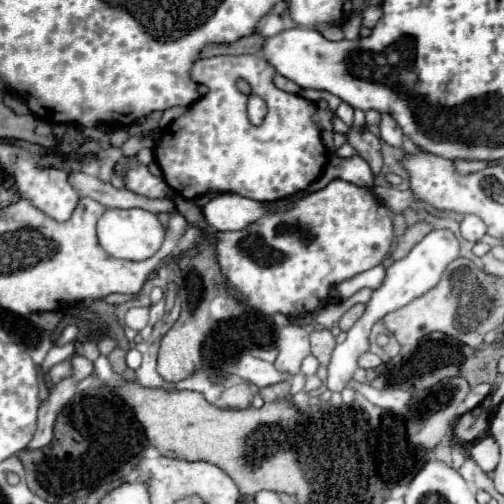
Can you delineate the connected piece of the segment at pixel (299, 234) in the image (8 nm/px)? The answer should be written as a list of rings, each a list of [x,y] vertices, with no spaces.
[[[331,180],[325,188],[301,198],[291,210],[267,214],[245,230],[215,232],[215,238],[217,260],[223,276],[231,284],[227,290],[235,298],[247,298],[249,306],[259,308],[267,316],[279,312],[299,318],[325,306],[335,284],[379,266],[393,242],[393,224],[385,204],[369,188],[359,188],[345,180]]]

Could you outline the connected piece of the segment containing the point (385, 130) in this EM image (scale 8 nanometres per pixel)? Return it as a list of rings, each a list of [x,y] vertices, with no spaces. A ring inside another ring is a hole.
[[[383,114],[383,116],[381,116],[381,126],[379,126],[379,130],[381,130],[381,138],[383,138],[387,144],[391,144],[391,146],[395,146],[395,148],[401,148],[401,146],[403,146],[403,132],[401,132],[401,128],[395,124],[395,120],[393,120],[389,114]]]

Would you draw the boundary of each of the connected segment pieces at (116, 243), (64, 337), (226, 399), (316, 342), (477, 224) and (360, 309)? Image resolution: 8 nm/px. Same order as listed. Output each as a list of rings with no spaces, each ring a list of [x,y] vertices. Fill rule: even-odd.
[[[107,208],[97,222],[97,238],[109,256],[123,260],[147,260],[161,248],[165,228],[155,214],[143,208]]]
[[[69,324],[69,326],[65,326],[63,328],[63,332],[59,334],[59,338],[57,338],[57,346],[63,346],[63,344],[75,344],[77,342],[77,326],[75,324]]]
[[[241,382],[241,384],[235,384],[231,388],[227,388],[217,400],[213,406],[221,408],[221,410],[243,410],[243,408],[249,408],[251,402],[253,402],[253,396],[259,394],[259,388],[251,382]]]
[[[313,330],[311,332],[311,354],[323,364],[329,364],[331,352],[335,348],[335,336],[329,330]]]
[[[467,214],[467,216],[461,220],[461,236],[463,236],[465,240],[479,242],[485,234],[487,234],[487,226],[485,226],[485,222],[483,222],[479,216]]]
[[[355,304],[355,306],[351,306],[351,308],[343,314],[343,318],[339,320],[339,328],[341,328],[341,330],[349,330],[349,328],[363,316],[363,312],[365,312],[365,304]]]

